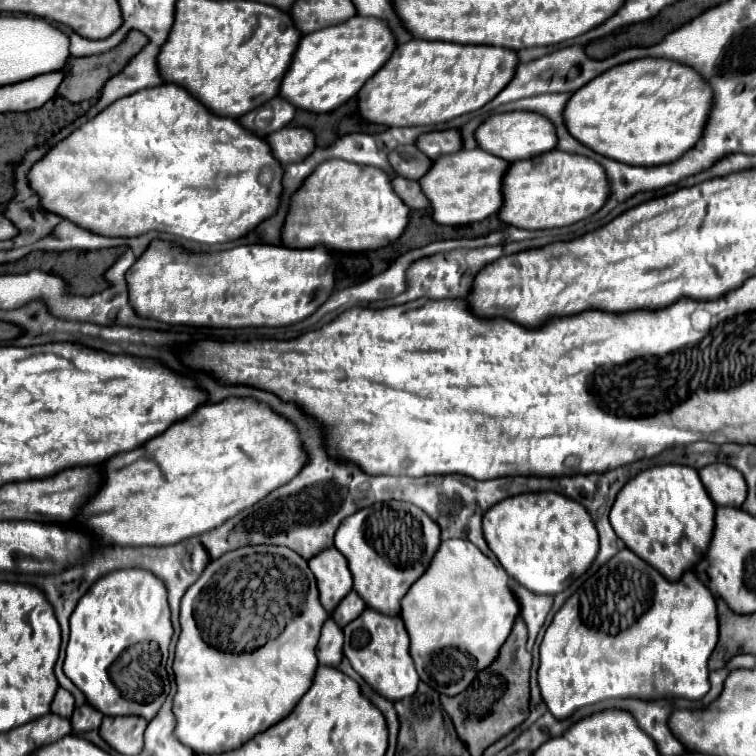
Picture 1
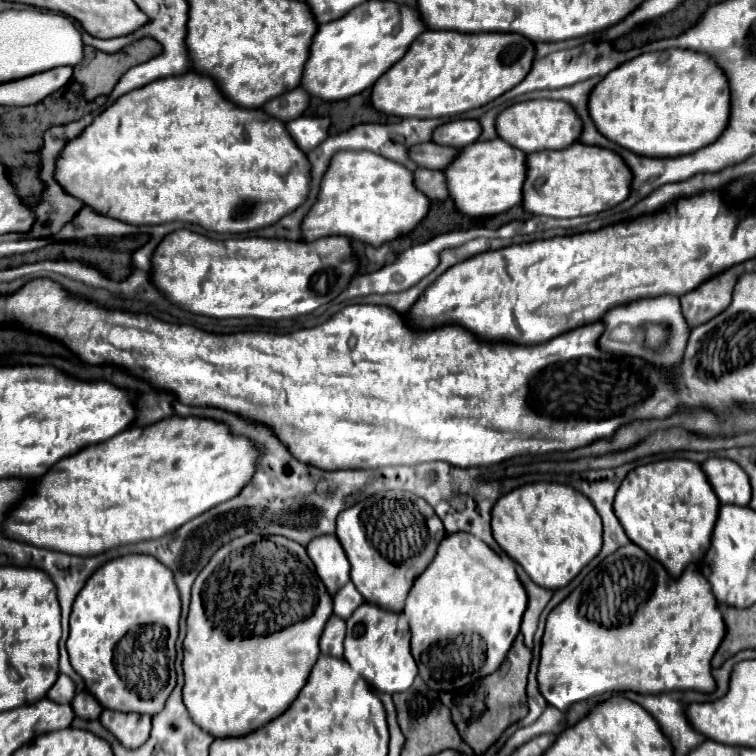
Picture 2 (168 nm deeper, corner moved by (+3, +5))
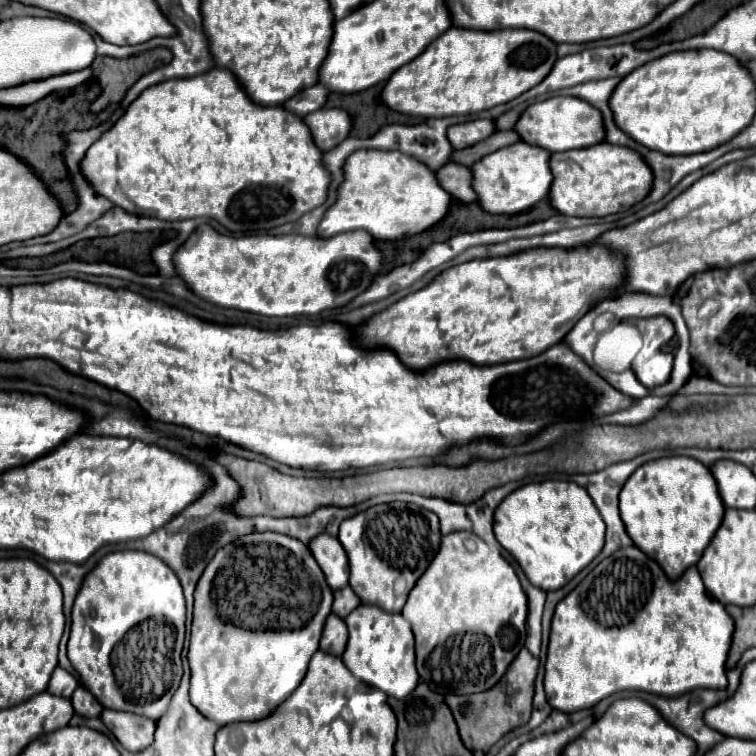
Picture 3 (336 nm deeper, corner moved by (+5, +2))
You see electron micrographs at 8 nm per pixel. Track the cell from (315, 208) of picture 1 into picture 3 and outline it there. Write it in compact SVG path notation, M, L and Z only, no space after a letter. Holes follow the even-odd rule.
M358 151L346 163L346 179L338 189L338 201L326 211L318 227L318 237L364 229L380 241L402 239L442 221L450 209L450 201L452 197L440 187L436 173L418 159L402 151Z

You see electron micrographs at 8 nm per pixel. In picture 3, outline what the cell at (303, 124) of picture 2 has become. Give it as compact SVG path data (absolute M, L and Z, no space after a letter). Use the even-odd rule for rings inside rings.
M320 109L306 115L304 121L324 153L342 143L352 129L352 119L344 109Z

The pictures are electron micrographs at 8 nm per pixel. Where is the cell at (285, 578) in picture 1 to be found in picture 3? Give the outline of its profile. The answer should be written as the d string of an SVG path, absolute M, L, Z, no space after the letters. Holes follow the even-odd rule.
M266 531L238 537L234 543L222 547L206 565L194 591L194 621L188 651L188 663L192 671L190 701L194 707L218 725L256 721L270 715L302 683L308 661L318 651L322 627L330 611L332 589L328 587L324 573L314 561L310 549L302 541ZM296 613L298 621L292 617ZM288 623L298 625L296 629L288 629Z

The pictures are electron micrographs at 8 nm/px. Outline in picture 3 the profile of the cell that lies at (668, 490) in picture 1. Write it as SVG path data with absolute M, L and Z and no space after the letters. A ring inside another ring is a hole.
M674 455L648 461L630 475L626 487L622 487L620 511L622 521L626 523L626 531L630 533L634 545L646 551L646 555L654 557L670 579L678 579L688 567L698 563L704 549L718 531L726 507L722 503L722 497L718 495L718 485L712 471L692 457Z

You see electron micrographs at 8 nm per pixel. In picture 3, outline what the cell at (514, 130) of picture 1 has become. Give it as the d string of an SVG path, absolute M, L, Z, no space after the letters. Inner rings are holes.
M552 97L542 103L534 103L522 113L514 129L522 135L526 143L544 147L548 151L584 149L584 147L604 141L606 137L602 113L578 97Z

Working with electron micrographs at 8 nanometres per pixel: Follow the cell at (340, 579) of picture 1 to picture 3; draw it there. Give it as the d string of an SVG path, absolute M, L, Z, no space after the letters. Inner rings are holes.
M318 535L308 543L314 559L322 567L328 585L336 591L348 585L348 557L342 543L332 535Z

